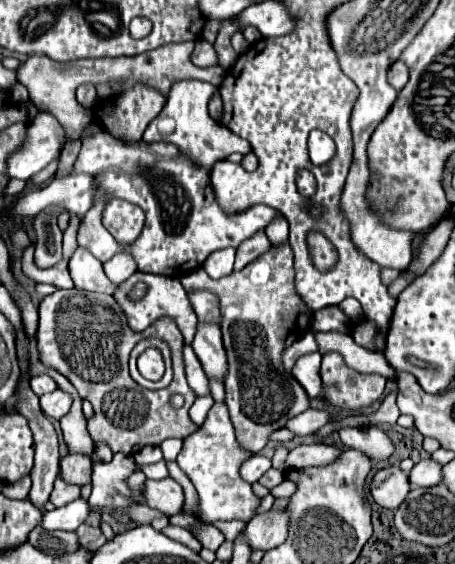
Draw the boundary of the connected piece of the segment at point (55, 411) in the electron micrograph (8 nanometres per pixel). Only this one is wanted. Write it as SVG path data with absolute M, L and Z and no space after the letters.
M54 390L52 394L44 394L40 396L40 408L46 416L52 416L52 418L62 418L64 414L68 414L72 406L72 396L68 396L68 392L64 390Z

